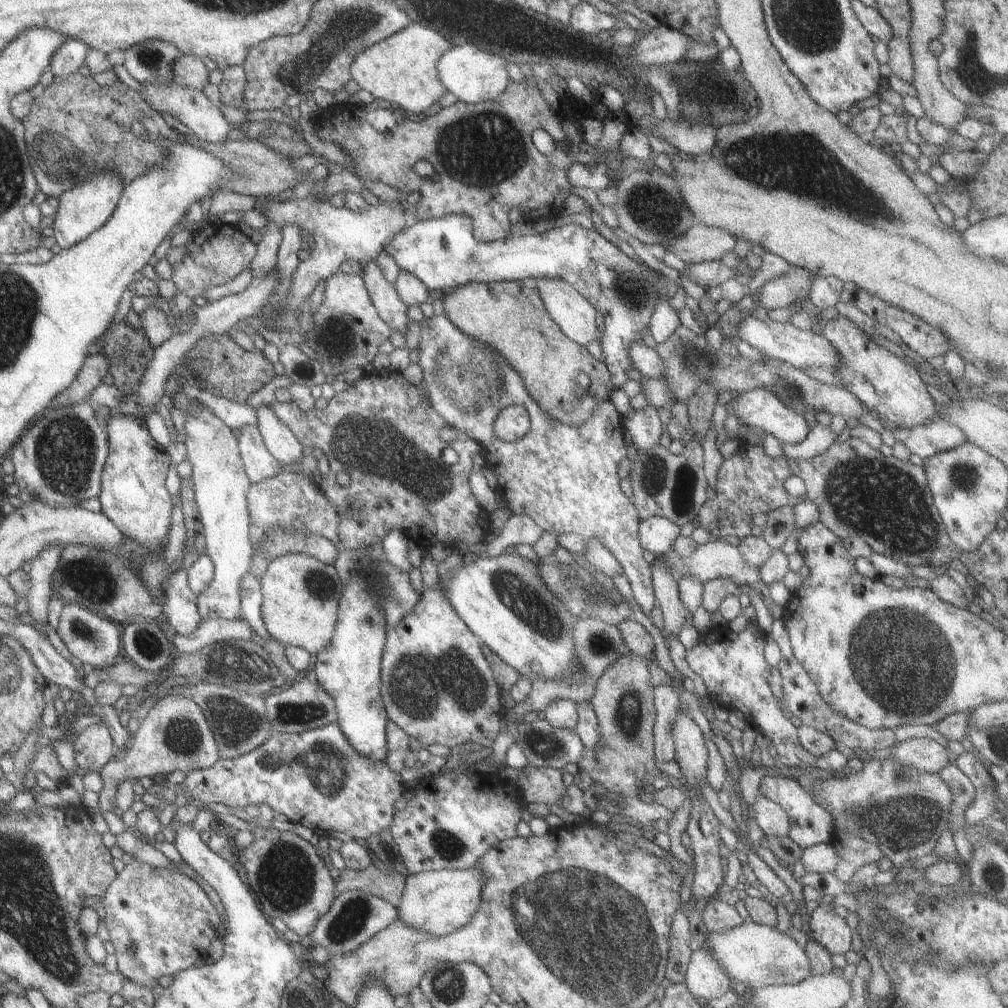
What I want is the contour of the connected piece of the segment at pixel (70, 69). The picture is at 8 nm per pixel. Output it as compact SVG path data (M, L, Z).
M67 39L59 48L51 54L49 64L46 70L51 74L59 77L67 76L75 71L83 64L83 58L87 54L90 46L85 46L83 42L75 39Z

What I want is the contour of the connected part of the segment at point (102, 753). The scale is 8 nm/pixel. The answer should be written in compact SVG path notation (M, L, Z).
M101 721L86 726L72 742L75 764L79 770L97 773L103 764L113 758L113 744L109 730Z

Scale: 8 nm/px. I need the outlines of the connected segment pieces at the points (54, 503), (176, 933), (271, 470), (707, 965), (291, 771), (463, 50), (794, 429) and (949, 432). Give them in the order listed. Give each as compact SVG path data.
M86 401L73 403L55 409L48 409L29 423L17 442L9 448L8 459L13 463L13 482L41 504L48 507L76 507L89 498L96 499L102 468L107 456L107 435L103 430L103 419L95 419L93 405Z
M132 860L124 864L123 870L116 872L100 898L100 906L105 916L104 926L109 934L116 958L116 972L125 980L137 986L147 986L149 990L157 985L159 976L177 974L180 970L193 966L199 957L204 957L205 948L215 938L219 925L219 915L207 895L189 877L167 868L157 868L147 863Z
M242 426L237 440L237 448L245 476L249 482L265 480L279 474L280 464L265 448L256 426Z
M698 946L691 954L689 964L685 967L683 982L693 998L703 998L706 1001L719 999L729 990L731 984L719 962L705 946Z
M335 723L299 734L271 735L261 746L245 754L230 759L218 758L209 768L190 770L181 782L181 790L186 802L197 800L202 806L211 803L243 809L247 804L264 803L273 813L283 814L293 824L301 824L319 836L341 832L358 842L387 830L397 809L393 802L405 794L399 773L395 774L384 762L369 762L369 758L357 754Z
M462 44L452 46L445 54L441 54L441 58L437 58L435 62L435 70L437 70L437 80L441 82L441 86L445 86L449 94L453 94L458 101L471 104L481 100L493 100L507 88L511 80L505 69L506 63L508 61L501 54L489 54L485 50L479 50L477 46Z
M752 388L733 395L732 401L728 404L732 406L739 425L746 424L759 428L783 444L797 444L807 436L809 426L804 416L795 414L794 410L789 410L781 399L777 398L777 395L771 394L766 388Z
M935 420L911 426L911 428L890 427L895 440L905 446L910 454L919 458L927 458L941 452L951 450L953 446L959 446L966 442L965 436L957 426L951 426L947 422Z

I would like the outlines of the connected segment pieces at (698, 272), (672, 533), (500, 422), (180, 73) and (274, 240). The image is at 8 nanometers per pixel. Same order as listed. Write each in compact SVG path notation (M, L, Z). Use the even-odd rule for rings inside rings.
M718 260L701 261L695 264L686 264L687 268L679 271L679 278L681 275L688 281L697 284L703 289L717 286L725 280L733 279L735 272L740 270L741 272L748 272L751 275L750 270L745 266L741 265L736 268L729 268L725 264Z
M647 517L639 521L638 542L642 550L659 556L667 552L679 536L679 526L663 517Z
M521 405L501 409L493 424L493 436L502 441L514 441L528 430L527 411Z
M179 55L179 58L172 62L171 80L177 86L193 88L201 91L208 84L208 71L199 57L193 55Z
M265 222L265 234L256 244L256 253L249 263L251 278L265 276L274 269L276 264L276 252L280 242L280 228L273 222Z

